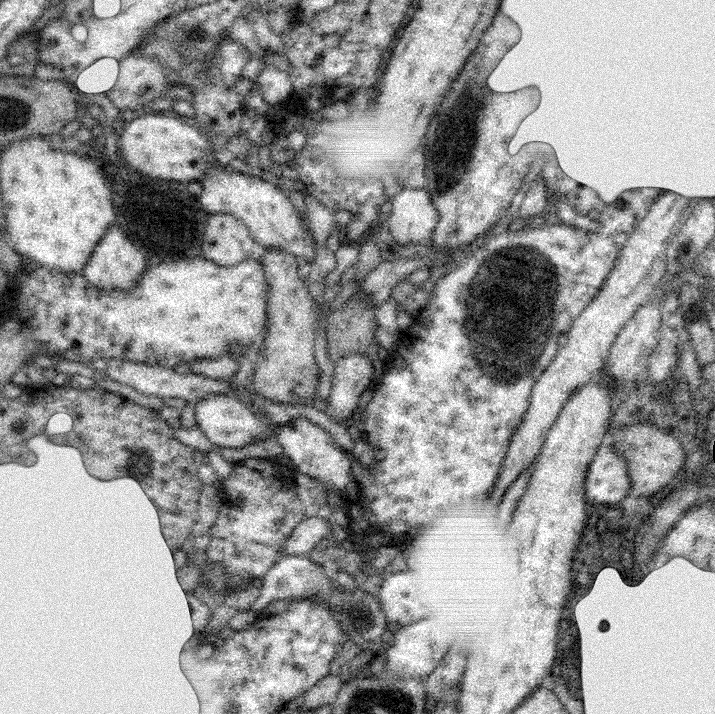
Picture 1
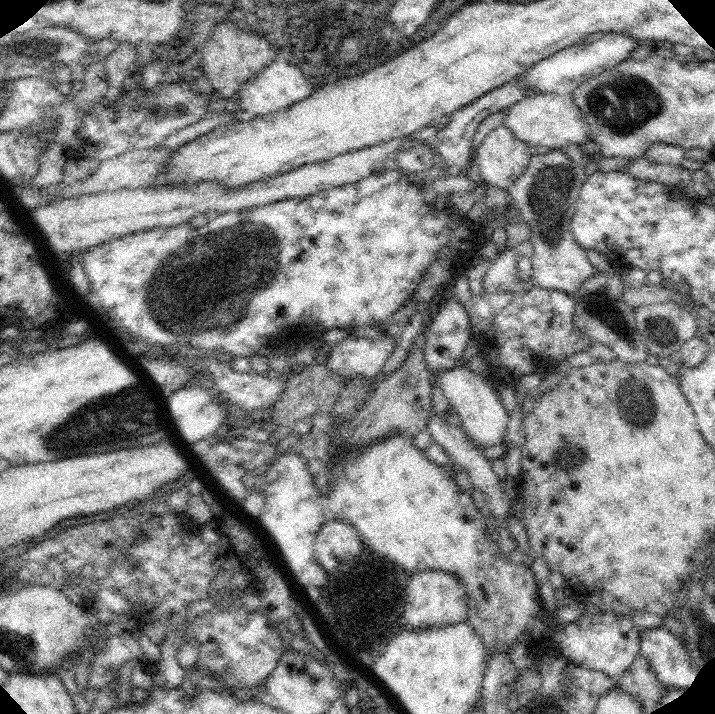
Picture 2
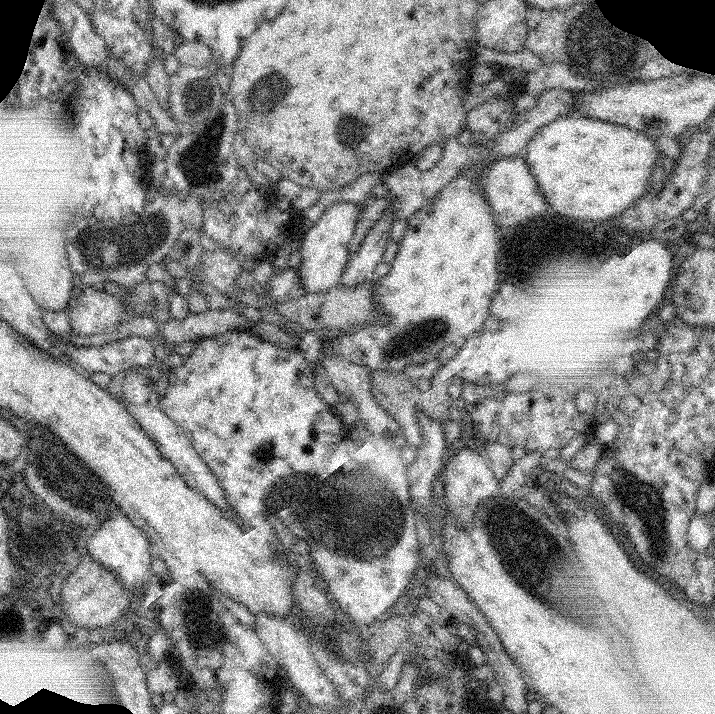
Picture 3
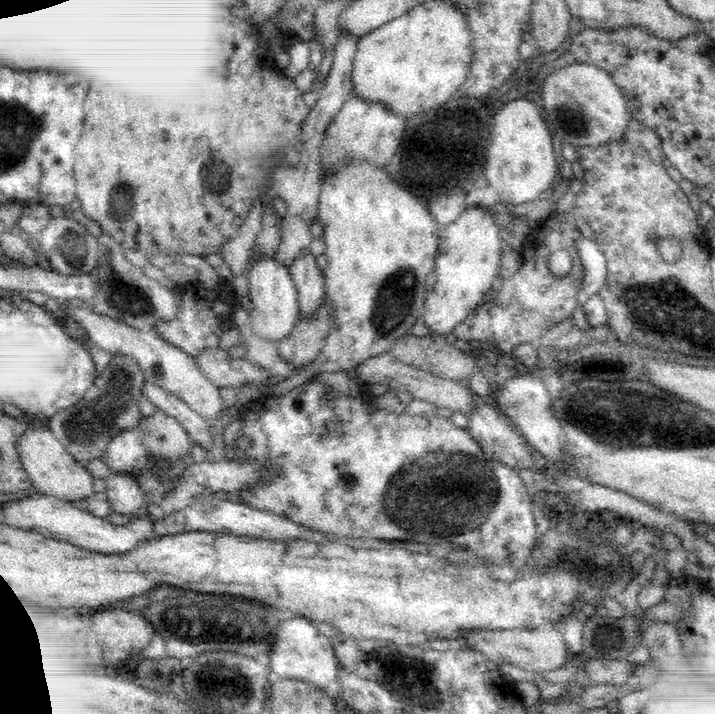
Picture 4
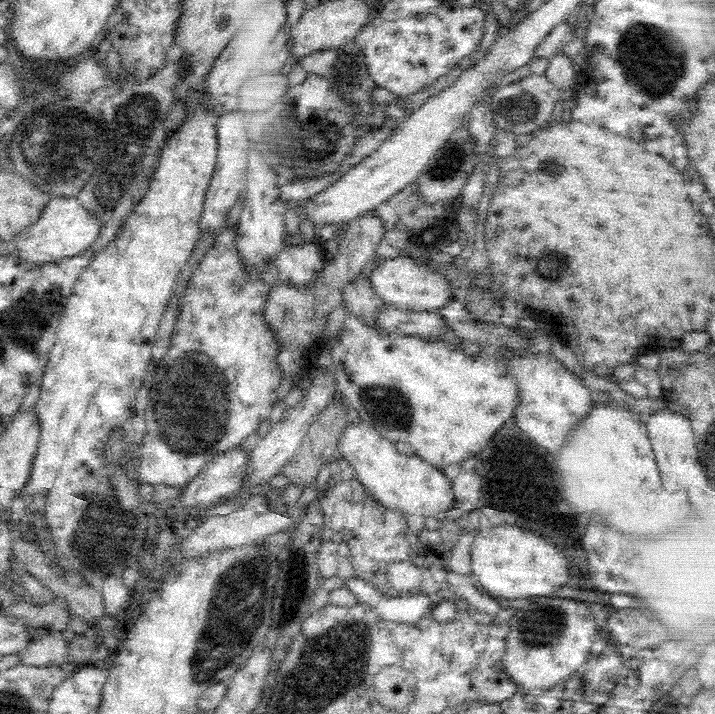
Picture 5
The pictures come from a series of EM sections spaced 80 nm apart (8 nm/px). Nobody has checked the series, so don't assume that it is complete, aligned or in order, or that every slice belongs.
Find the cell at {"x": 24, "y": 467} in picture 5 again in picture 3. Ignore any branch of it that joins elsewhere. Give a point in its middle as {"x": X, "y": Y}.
{"x": 288, "y": 646}

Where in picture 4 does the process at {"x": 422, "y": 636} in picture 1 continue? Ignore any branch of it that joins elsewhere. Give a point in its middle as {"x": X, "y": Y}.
{"x": 51, "y": 469}

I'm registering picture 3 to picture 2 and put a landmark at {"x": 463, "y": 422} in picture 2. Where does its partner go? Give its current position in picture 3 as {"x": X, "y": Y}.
{"x": 356, "y": 236}

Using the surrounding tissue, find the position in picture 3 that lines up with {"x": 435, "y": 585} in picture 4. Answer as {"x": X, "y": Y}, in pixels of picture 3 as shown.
{"x": 285, "y": 576}

